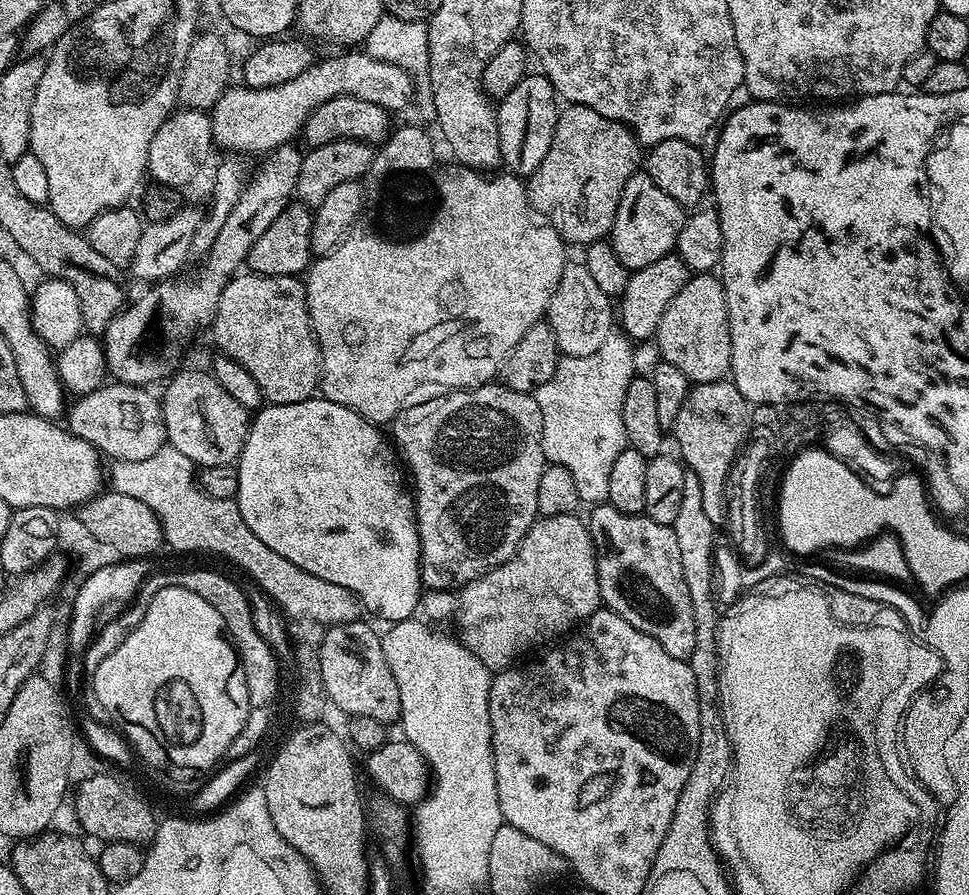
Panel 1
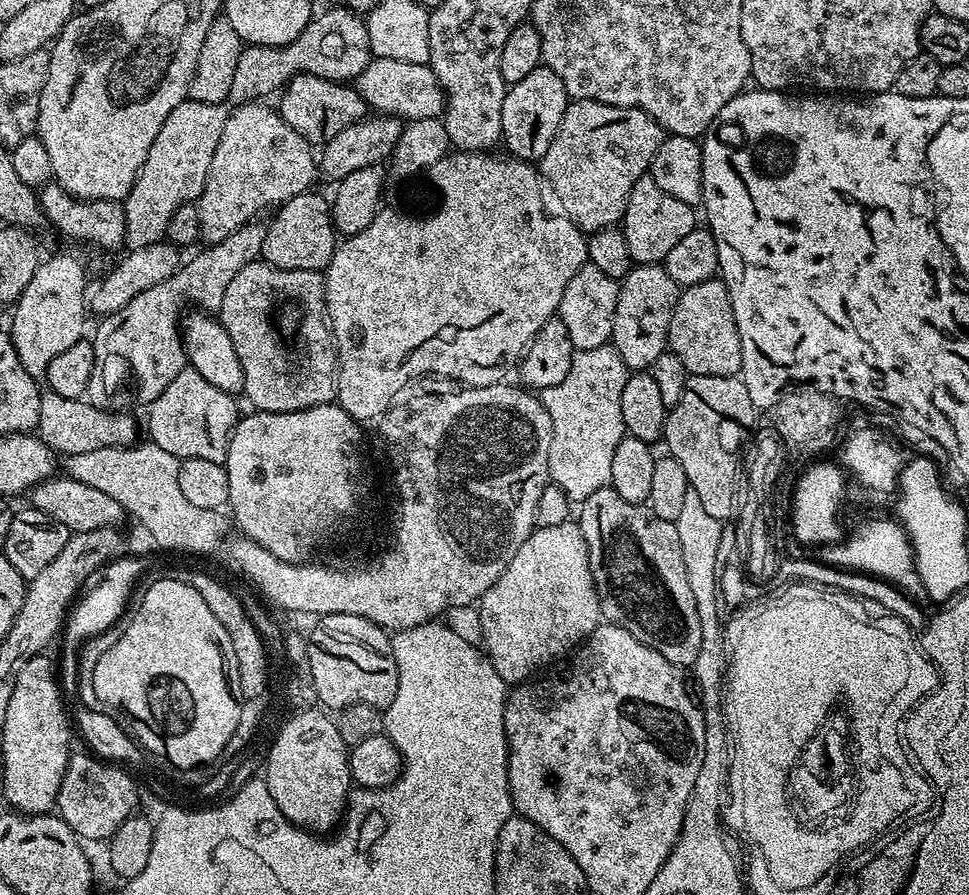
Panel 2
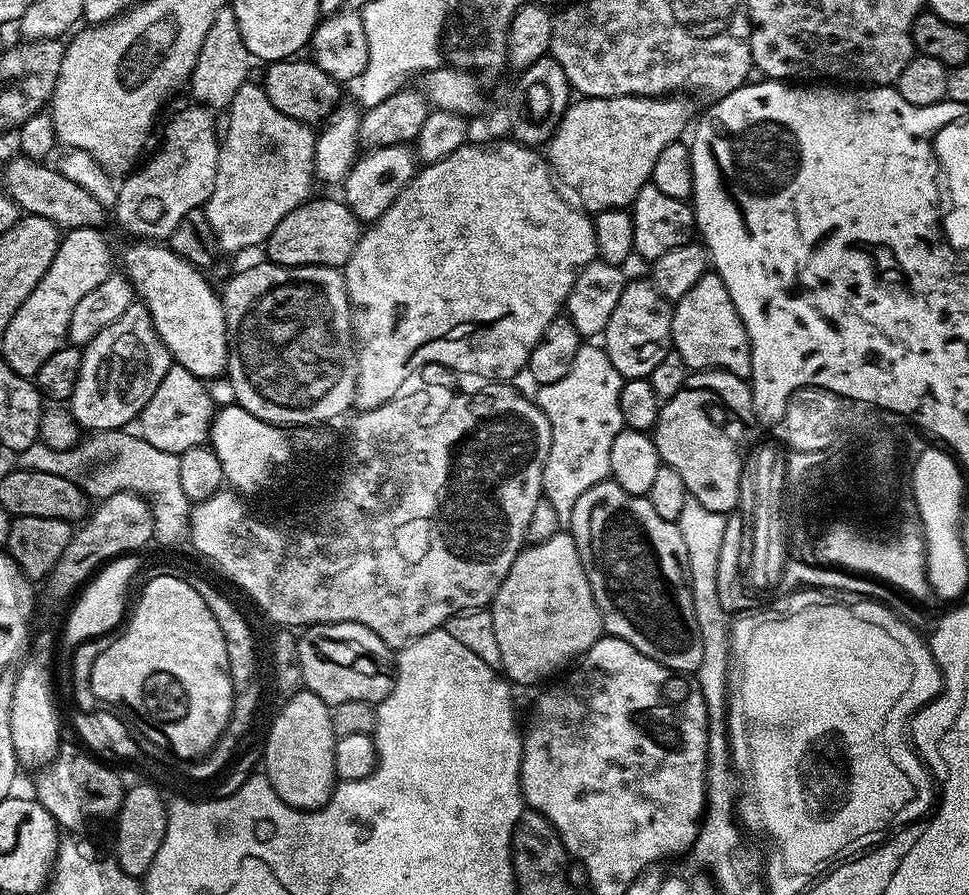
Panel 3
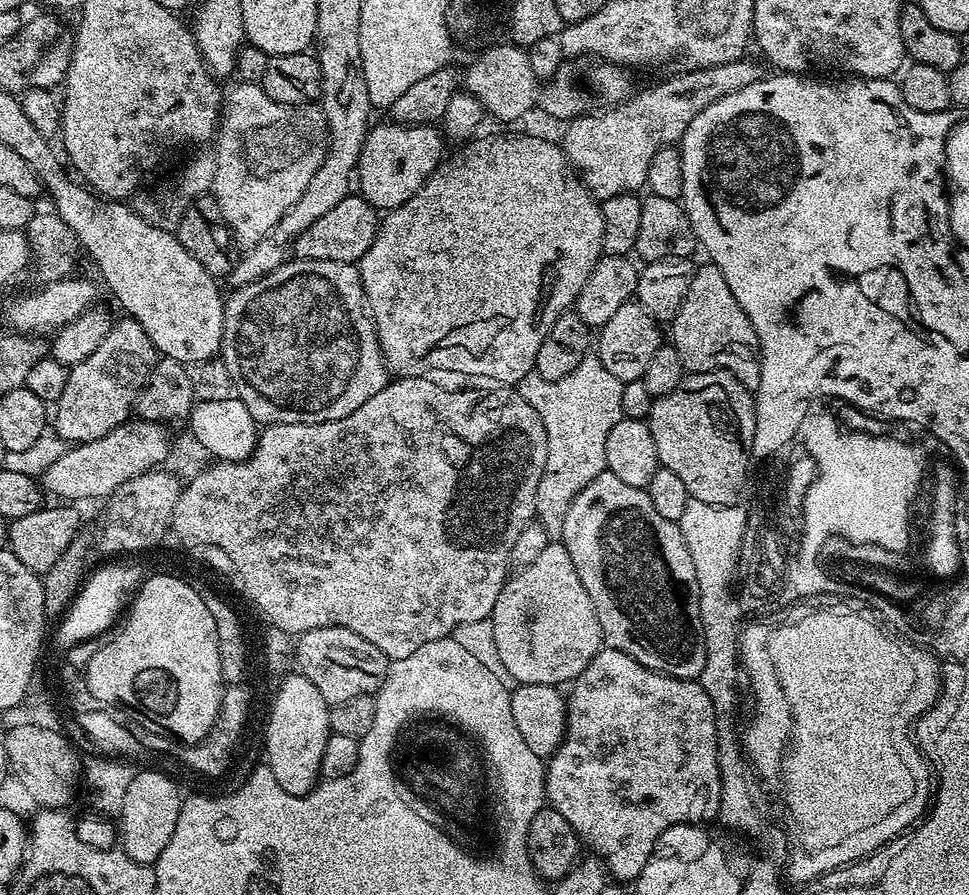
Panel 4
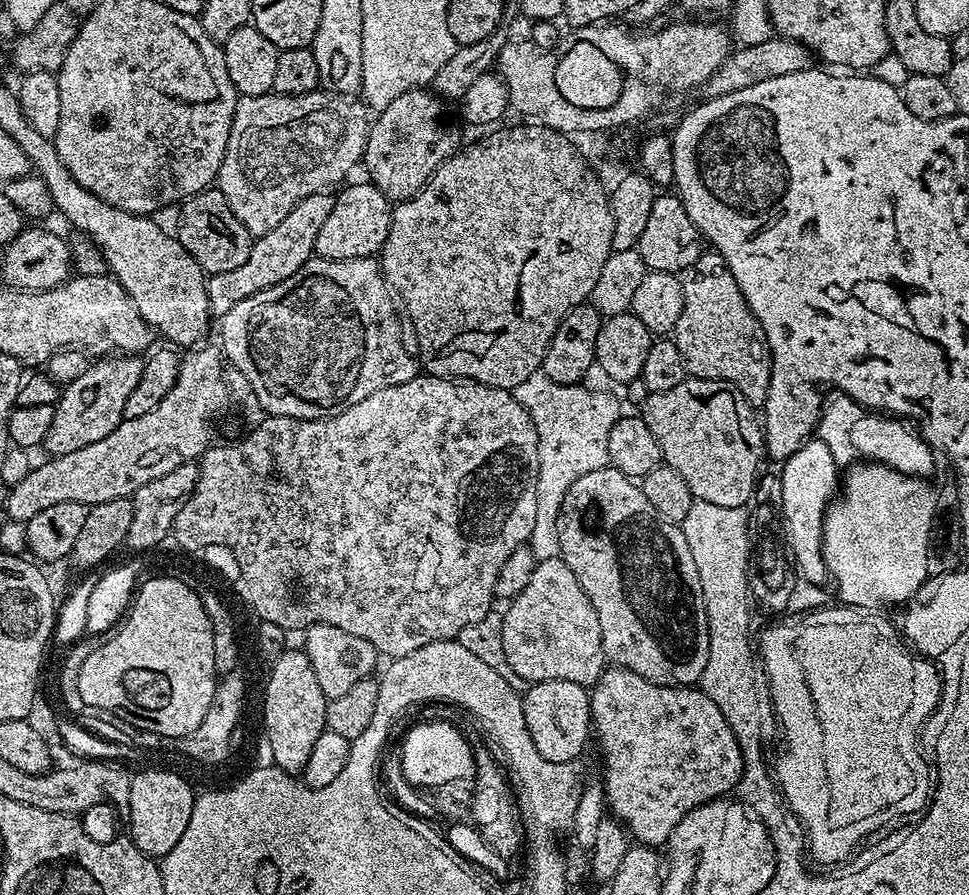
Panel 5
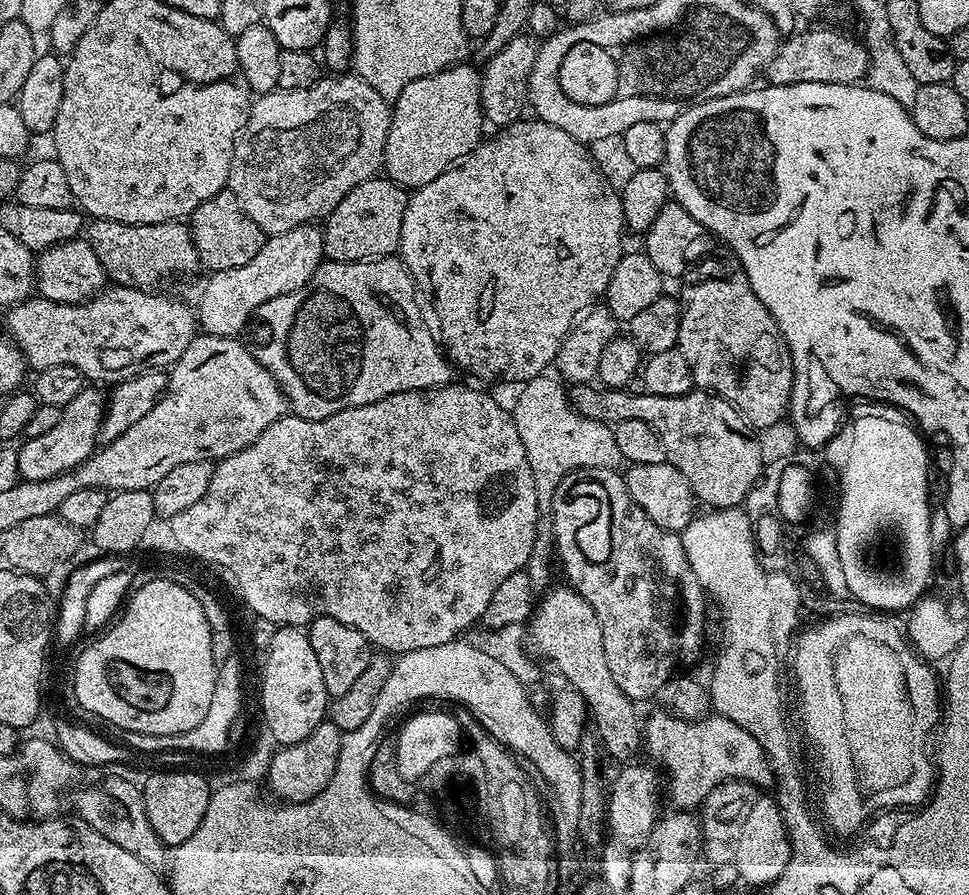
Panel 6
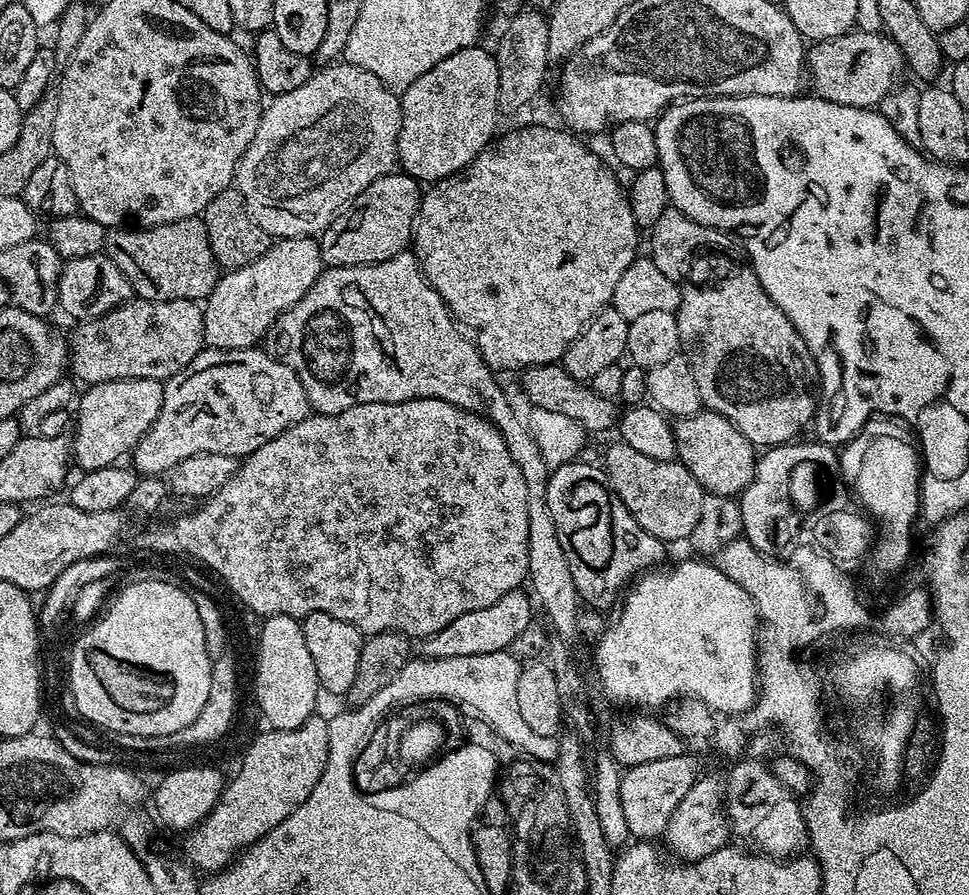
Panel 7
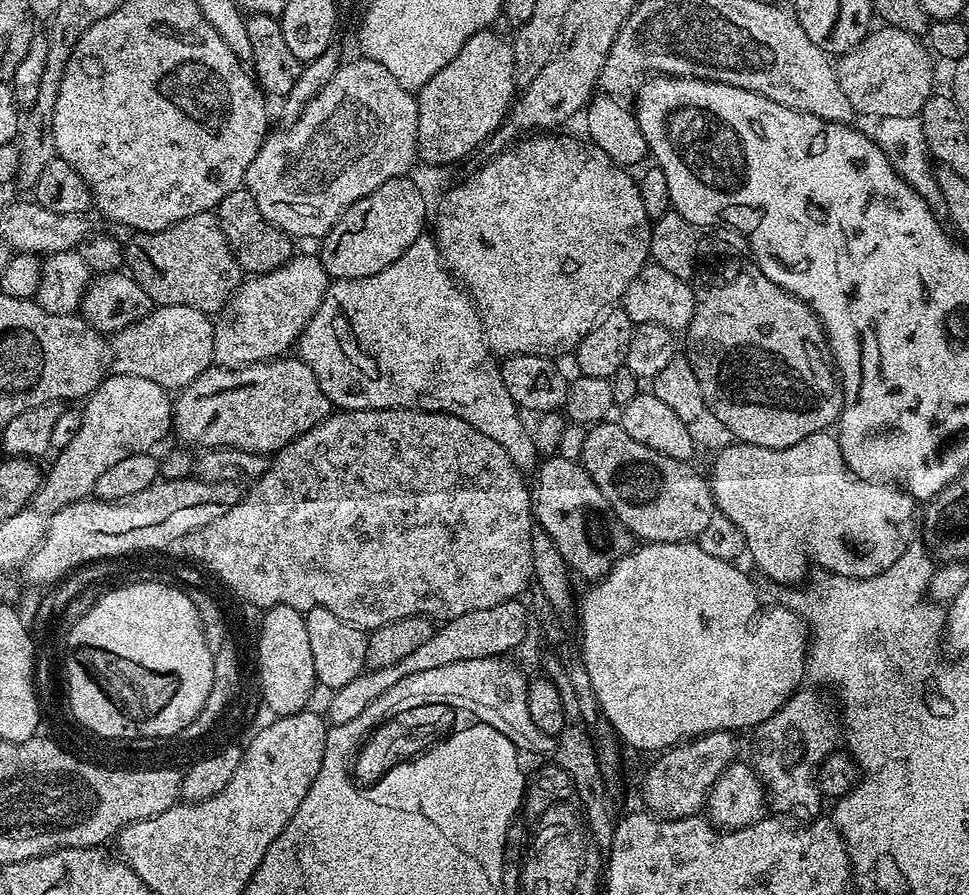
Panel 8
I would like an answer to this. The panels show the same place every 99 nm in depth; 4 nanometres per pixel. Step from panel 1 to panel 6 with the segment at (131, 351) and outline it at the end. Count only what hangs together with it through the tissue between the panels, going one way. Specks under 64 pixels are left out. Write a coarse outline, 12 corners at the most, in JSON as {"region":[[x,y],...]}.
{"region":[[85,386],[16,457],[21,481],[49,480],[98,447],[106,396]]}

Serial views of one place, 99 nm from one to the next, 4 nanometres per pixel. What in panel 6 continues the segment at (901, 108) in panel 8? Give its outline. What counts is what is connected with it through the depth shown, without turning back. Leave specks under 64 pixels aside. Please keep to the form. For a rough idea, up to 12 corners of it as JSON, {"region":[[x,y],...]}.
{"region":[[832,28],[793,31],[768,84],[858,84],[868,50]]}

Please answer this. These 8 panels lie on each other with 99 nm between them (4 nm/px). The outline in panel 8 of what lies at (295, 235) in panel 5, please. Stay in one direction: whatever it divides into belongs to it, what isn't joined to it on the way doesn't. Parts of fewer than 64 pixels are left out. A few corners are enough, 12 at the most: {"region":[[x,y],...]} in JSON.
{"region":[[319,255],[245,279],[215,317],[213,361],[285,355],[330,283]]}

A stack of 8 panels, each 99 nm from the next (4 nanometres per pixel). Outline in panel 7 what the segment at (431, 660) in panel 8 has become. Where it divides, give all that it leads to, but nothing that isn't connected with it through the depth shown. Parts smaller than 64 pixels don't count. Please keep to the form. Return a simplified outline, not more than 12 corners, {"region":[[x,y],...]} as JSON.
{"region":[[524,590],[423,637],[429,660],[511,649],[533,617]]}

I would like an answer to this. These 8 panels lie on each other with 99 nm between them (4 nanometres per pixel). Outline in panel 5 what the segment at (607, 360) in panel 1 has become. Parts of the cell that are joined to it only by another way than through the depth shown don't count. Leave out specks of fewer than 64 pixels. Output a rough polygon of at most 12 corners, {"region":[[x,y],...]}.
{"region":[[530,374],[514,390],[538,434],[537,561],[560,555],[562,502],[609,467],[608,392]]}

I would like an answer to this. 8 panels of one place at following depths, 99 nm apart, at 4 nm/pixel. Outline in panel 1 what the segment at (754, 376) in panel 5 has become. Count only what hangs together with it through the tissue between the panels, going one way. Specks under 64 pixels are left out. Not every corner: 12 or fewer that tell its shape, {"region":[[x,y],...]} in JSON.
{"region":[[689,275],[658,322],[660,360],[693,384],[732,371],[724,281]]}

